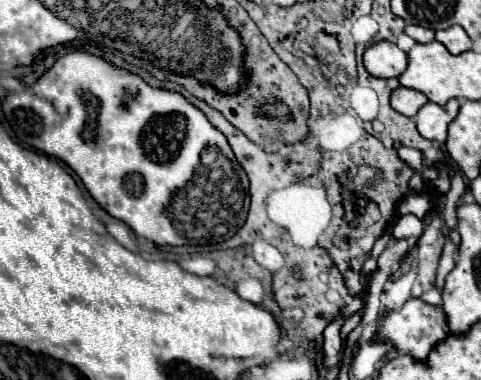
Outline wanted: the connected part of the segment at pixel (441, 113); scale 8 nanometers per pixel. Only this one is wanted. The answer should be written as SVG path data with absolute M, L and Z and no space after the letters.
M449 100L445 106L439 106L435 102L427 102L415 116L417 130L423 138L435 140L445 144L447 140L447 126L459 112L459 100Z

